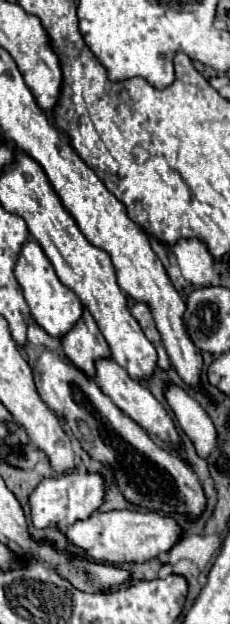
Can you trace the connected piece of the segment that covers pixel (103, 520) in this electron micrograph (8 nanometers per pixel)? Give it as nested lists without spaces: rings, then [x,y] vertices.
[[[111,510],[97,512],[89,520],[75,522],[65,530],[67,538],[85,554],[97,562],[149,562],[161,552],[169,552],[181,538],[181,526],[173,516],[161,512],[137,512],[137,510]]]

